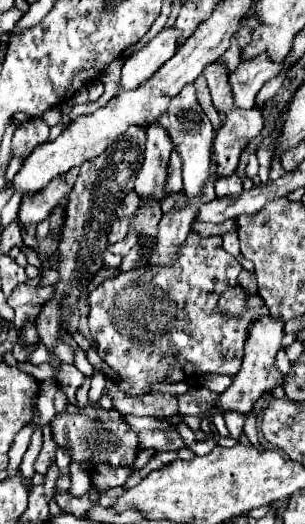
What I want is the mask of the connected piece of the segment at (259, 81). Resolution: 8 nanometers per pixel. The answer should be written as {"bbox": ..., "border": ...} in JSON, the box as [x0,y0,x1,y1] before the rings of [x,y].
{"bbox":[229,54,285,108],"border":[[[259,54],[247,62],[241,62],[237,70],[231,72],[229,82],[233,88],[233,98],[237,108],[253,108],[253,100],[261,86],[275,78],[285,68],[285,62],[273,64],[267,54]]]}

